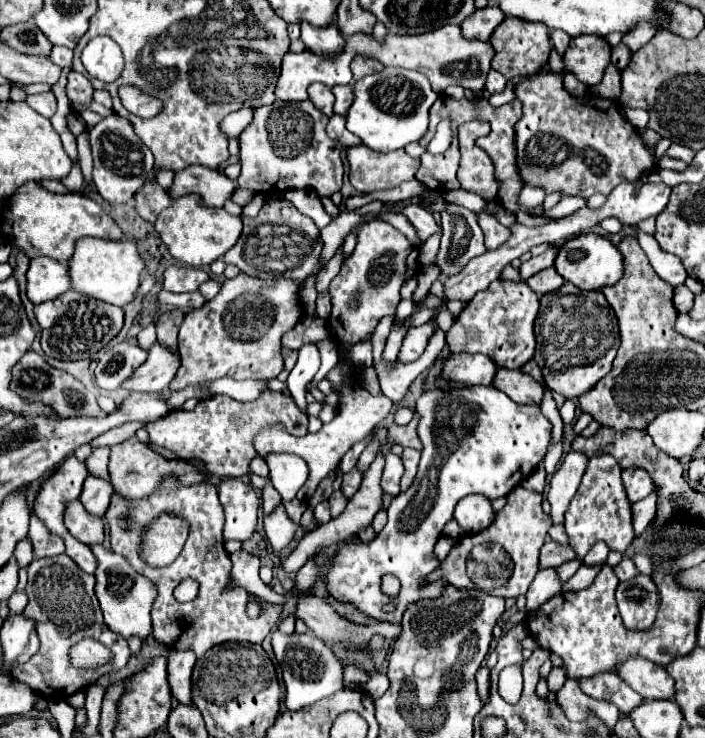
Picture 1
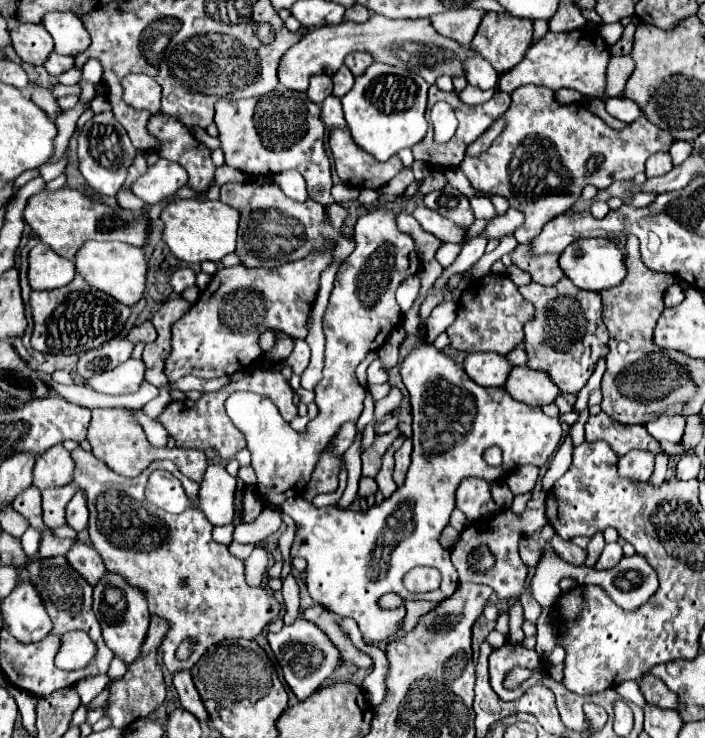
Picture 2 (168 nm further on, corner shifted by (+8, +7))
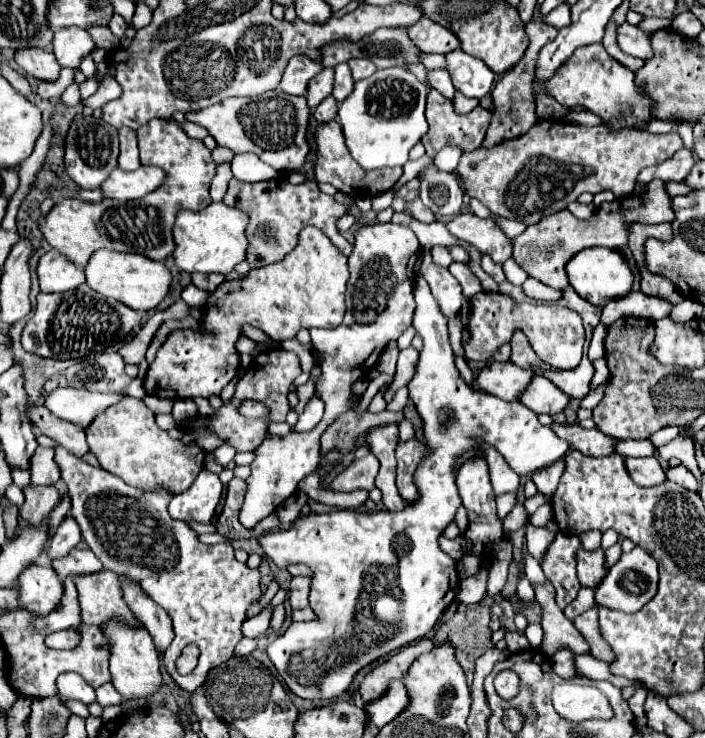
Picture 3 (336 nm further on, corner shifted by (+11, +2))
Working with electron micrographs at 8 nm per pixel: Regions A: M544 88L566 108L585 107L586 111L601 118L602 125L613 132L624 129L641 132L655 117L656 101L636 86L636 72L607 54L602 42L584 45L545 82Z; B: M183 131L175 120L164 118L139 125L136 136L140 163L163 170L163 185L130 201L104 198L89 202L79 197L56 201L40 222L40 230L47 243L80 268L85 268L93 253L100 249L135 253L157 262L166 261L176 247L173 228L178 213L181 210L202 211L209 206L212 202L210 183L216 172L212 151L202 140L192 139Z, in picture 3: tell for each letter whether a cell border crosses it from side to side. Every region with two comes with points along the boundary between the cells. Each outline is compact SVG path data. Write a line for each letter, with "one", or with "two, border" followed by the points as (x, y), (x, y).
A: one
B: one

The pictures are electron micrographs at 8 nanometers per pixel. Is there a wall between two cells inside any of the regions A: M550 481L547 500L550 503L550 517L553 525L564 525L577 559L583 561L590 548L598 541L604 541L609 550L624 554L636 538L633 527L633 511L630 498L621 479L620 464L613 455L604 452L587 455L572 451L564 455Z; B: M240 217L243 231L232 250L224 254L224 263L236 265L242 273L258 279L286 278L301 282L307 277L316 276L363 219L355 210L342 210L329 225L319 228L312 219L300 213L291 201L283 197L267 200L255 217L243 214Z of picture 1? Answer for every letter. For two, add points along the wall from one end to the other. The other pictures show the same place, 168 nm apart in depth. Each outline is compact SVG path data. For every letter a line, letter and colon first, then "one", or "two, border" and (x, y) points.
A: two, border (589, 455), (579, 484), (568, 501), (567, 509), (563, 514), (563, 524)
B: two, border (321, 228), (320, 235), (323, 246), (320, 264), (322, 266)

